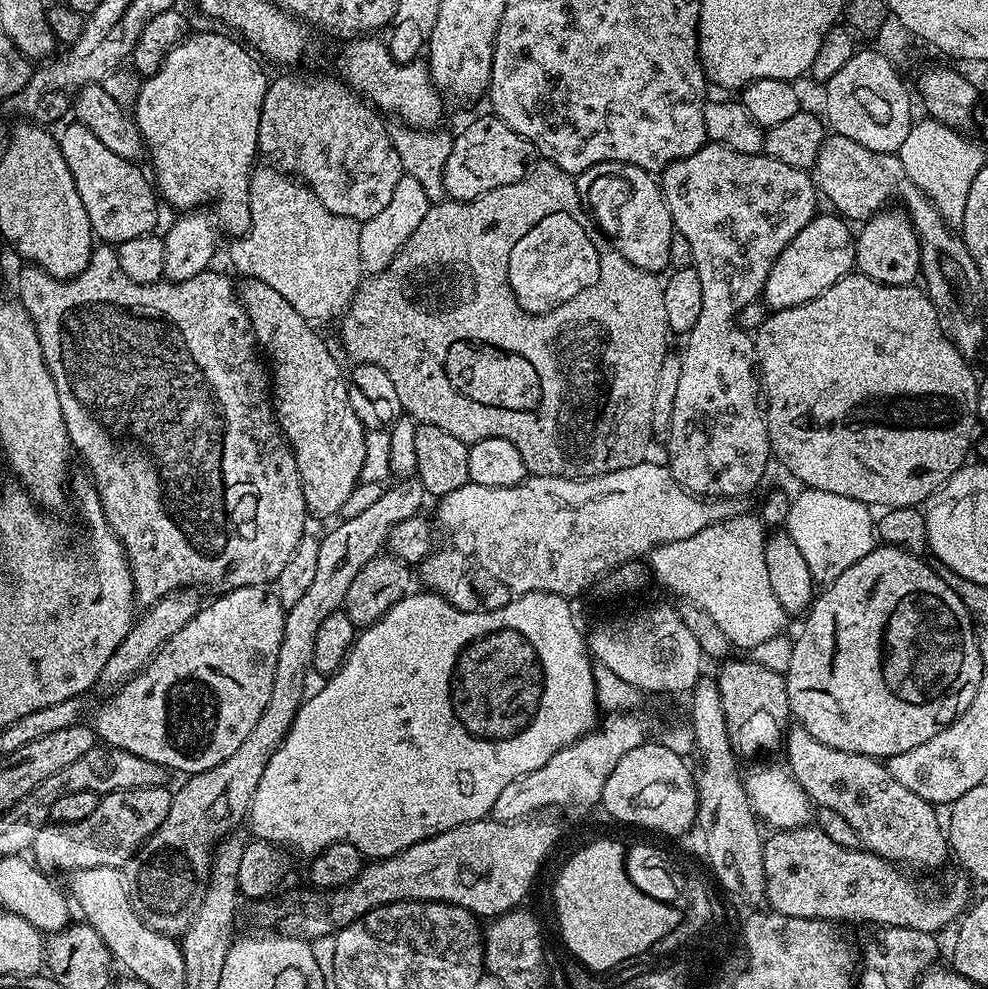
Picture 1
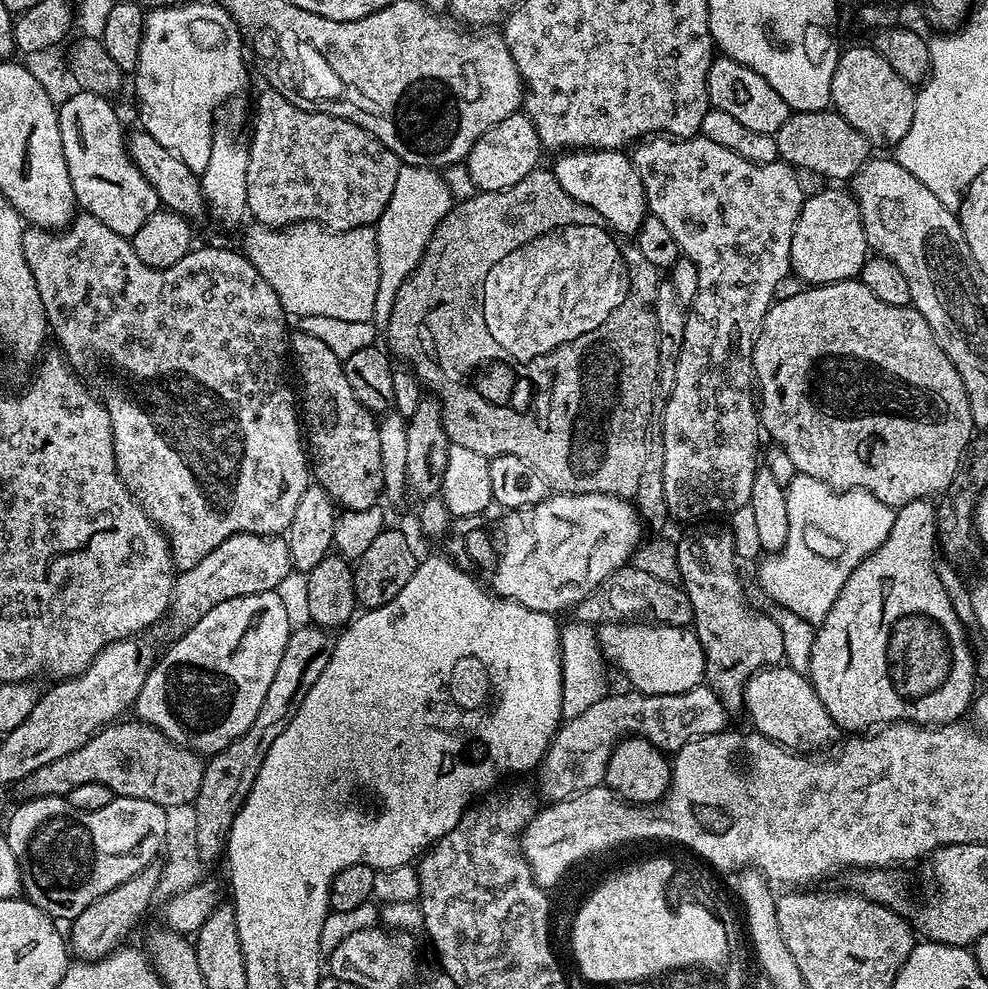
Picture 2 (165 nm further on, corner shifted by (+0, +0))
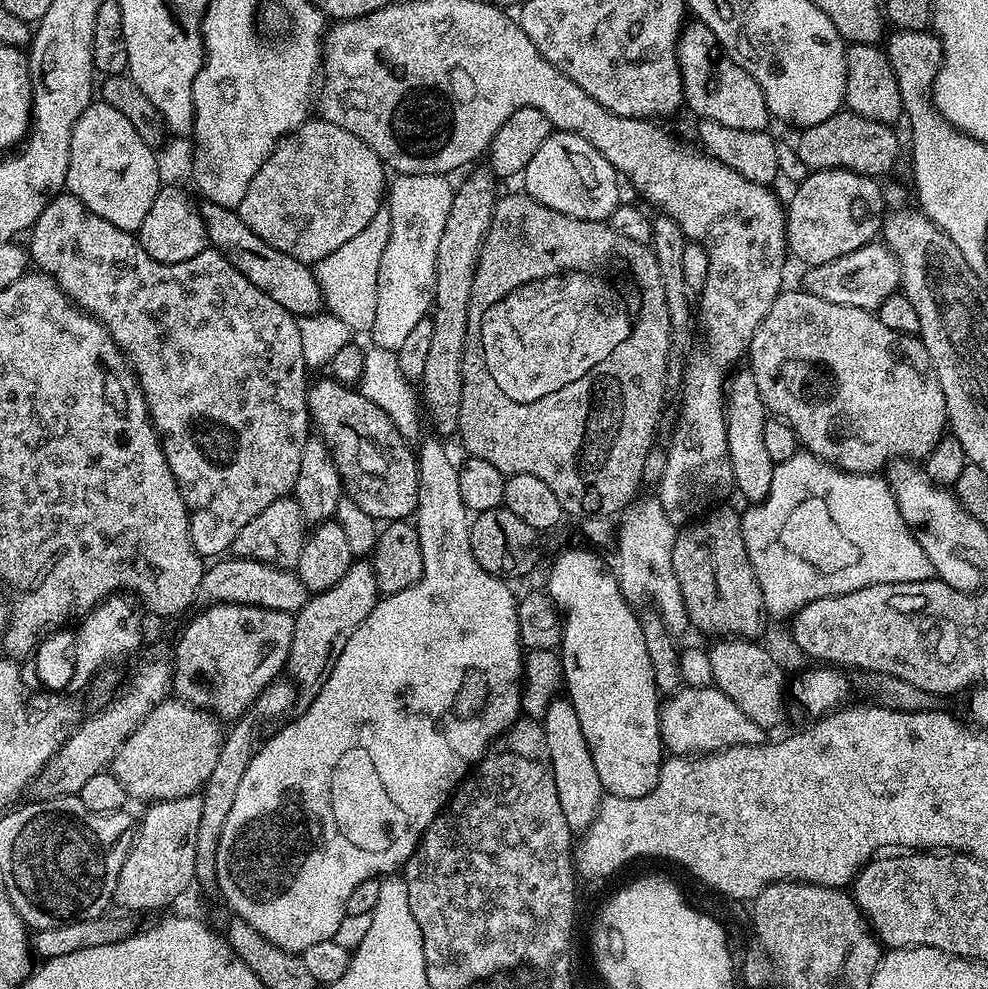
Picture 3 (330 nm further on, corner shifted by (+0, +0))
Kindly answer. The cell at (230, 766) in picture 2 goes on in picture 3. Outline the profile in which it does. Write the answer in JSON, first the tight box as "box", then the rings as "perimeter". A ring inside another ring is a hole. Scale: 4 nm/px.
{"box":[286,558,377,697],"perimeter":[[[368,558],[353,559],[350,570],[346,570],[346,574],[342,574],[330,590],[309,595],[307,602],[294,616],[294,638],[290,642],[286,665],[287,675],[301,693],[308,692],[309,697],[319,694],[330,670],[334,670],[334,662],[338,662],[338,654],[346,650],[350,634],[366,622],[377,599],[376,575]]]}

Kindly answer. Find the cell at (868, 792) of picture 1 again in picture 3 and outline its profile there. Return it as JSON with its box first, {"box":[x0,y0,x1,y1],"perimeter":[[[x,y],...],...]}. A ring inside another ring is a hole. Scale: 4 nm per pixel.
{"box":[707,638,786,730],"perimeter":[[[720,638],[713,648],[707,649],[708,665],[712,671],[711,683],[729,698],[758,726],[772,730],[780,724],[784,716],[784,696],[786,700],[786,680],[780,664],[760,645],[748,638]]]}

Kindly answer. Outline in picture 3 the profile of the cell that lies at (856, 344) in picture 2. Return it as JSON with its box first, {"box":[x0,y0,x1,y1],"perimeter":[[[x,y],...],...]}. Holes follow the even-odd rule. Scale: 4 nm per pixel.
{"box":[746,290,948,476],"perimeter":[[[805,290],[788,291],[781,291],[780,296],[774,298],[774,306],[770,306],[766,318],[762,318],[746,353],[747,363],[752,363],[749,364],[750,370],[754,374],[754,382],[758,382],[758,394],[762,394],[764,407],[773,417],[788,421],[788,425],[796,432],[796,437],[800,439],[801,445],[807,451],[817,456],[819,460],[825,460],[828,464],[833,464],[835,468],[842,469],[843,472],[857,472],[863,476],[870,476],[879,473],[889,462],[903,459],[909,462],[923,461],[924,457],[930,454],[930,450],[934,450],[936,443],[944,437],[948,428],[946,398],[942,394],[938,374],[934,370],[924,341],[919,335],[907,336],[890,330],[890,326],[882,326],[875,311],[867,312],[856,306],[826,302]]]}

